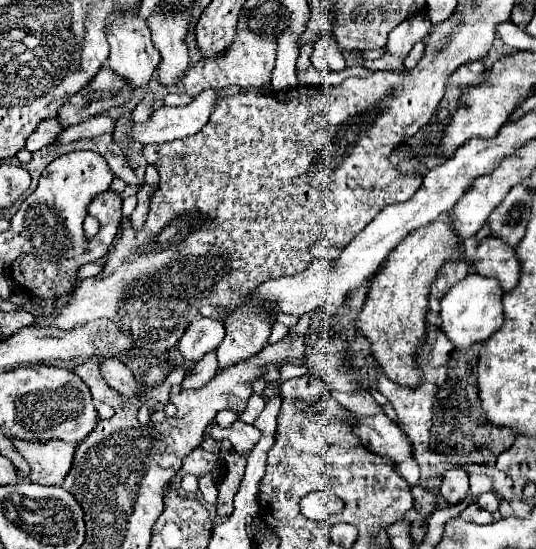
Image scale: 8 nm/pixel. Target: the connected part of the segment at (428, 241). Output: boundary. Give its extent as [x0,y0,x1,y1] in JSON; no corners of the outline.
[354,212,462,386]

